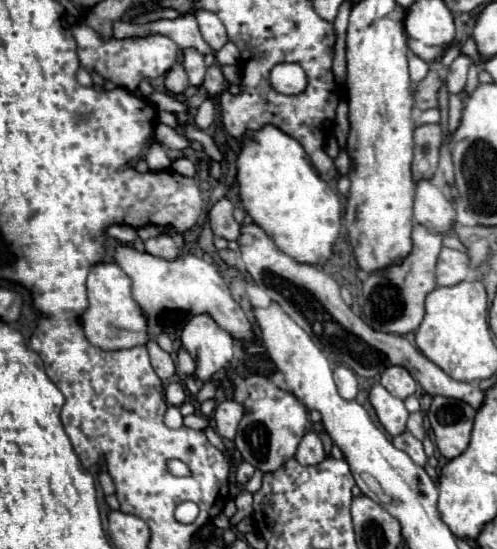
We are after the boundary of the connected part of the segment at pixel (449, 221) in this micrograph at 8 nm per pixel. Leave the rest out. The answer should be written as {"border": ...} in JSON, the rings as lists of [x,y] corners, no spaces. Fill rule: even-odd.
{"border":[[[421,180],[415,190],[415,220],[433,234],[449,234],[455,224],[455,206],[429,180]]]}

